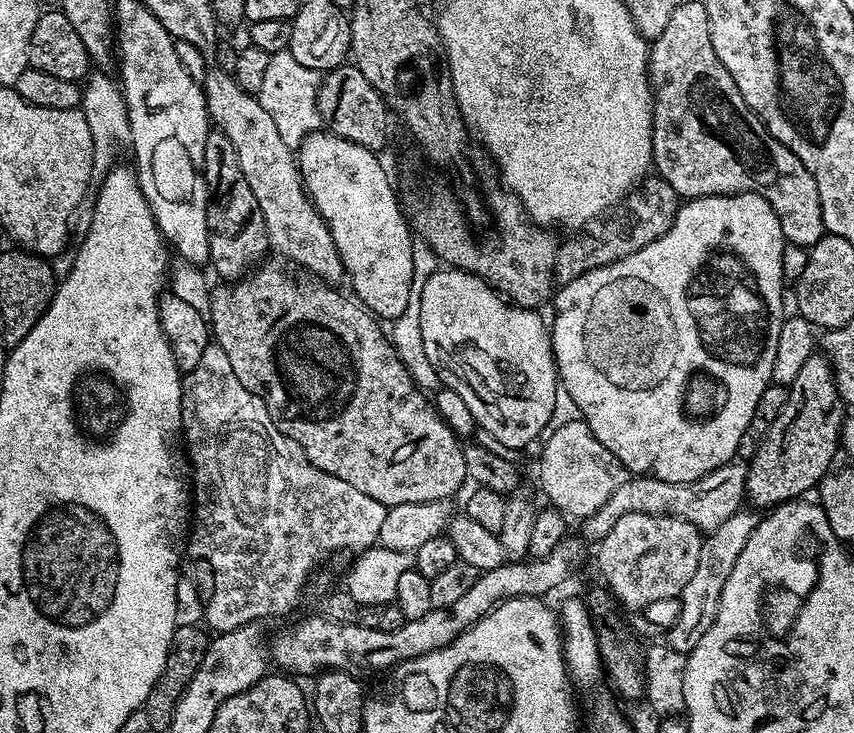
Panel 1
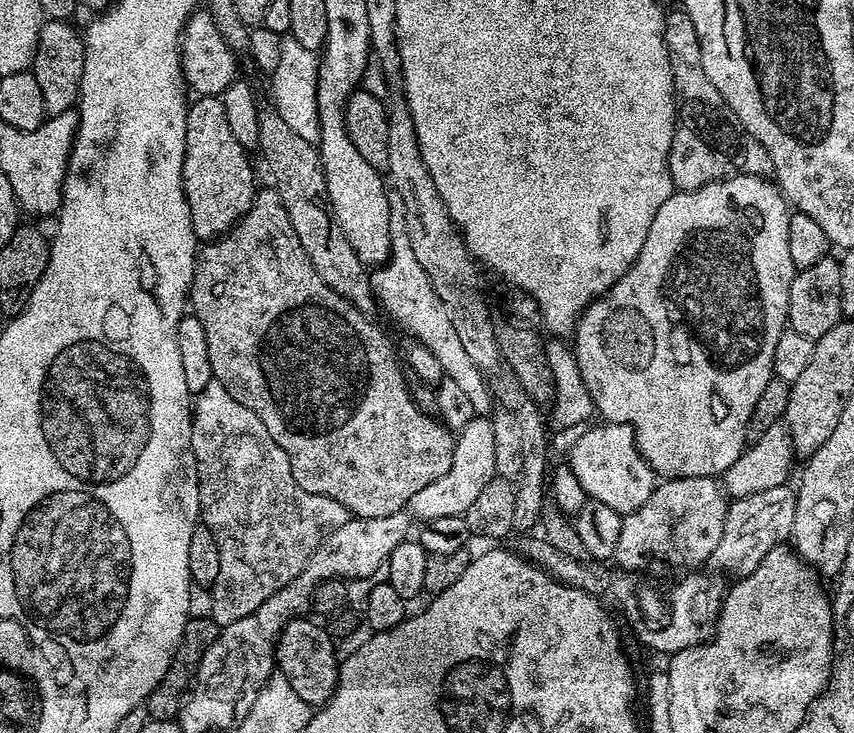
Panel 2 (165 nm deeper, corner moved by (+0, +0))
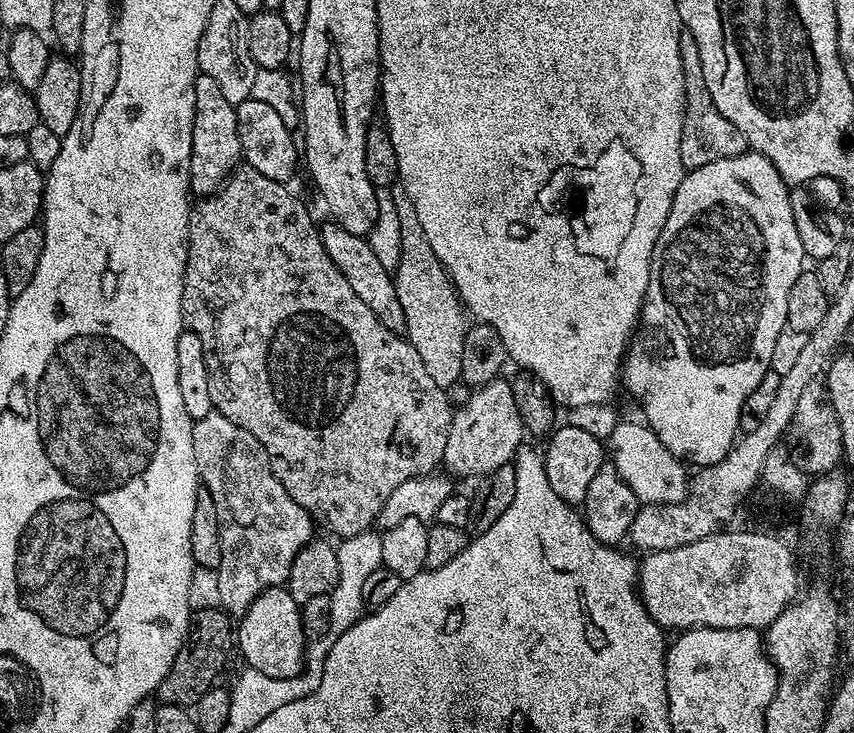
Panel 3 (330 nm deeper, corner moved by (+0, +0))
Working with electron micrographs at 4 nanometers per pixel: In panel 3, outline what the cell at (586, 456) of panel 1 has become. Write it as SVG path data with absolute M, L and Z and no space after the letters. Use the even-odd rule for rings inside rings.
M625 419L614 429L611 439L606 444L607 451L610 453L611 464L614 465L619 476L628 483L630 490L634 490L634 494L640 500L641 505L682 502L690 491L690 472L687 472L689 469L686 467L685 461L679 460L674 454L670 454L670 450L666 450L666 446L662 446L658 434L654 434L654 430L649 428L647 423L639 423L635 424L634 421L626 421Z

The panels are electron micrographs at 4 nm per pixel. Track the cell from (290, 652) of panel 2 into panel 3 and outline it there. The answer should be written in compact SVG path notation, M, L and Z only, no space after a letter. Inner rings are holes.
M287 587L268 588L256 598L248 611L239 617L234 640L238 652L244 655L244 664L270 678L294 678L304 670L306 641L300 613L301 605L290 598Z

